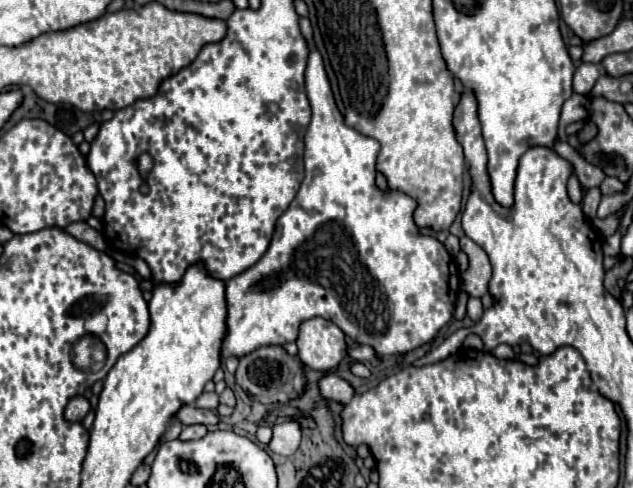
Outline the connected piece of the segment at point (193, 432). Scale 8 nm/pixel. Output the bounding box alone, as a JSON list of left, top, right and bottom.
[180,425,208,441]

